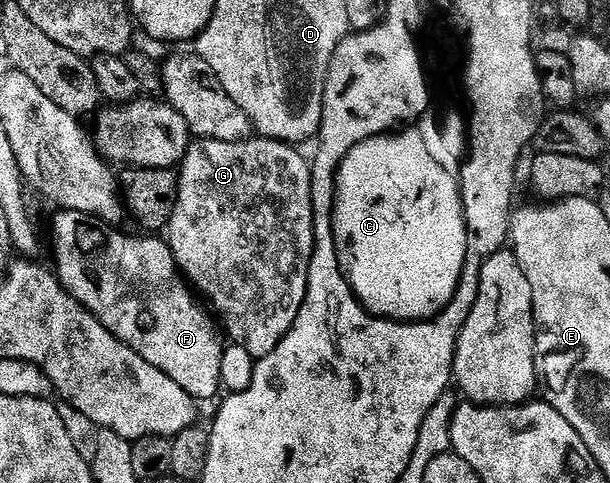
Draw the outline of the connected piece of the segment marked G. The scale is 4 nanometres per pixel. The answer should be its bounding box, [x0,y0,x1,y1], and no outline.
[167,135,315,359]

